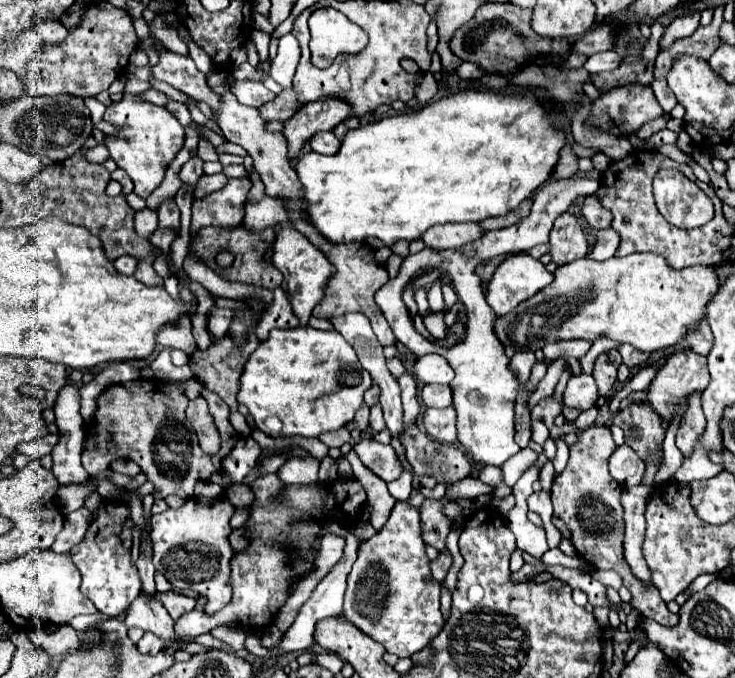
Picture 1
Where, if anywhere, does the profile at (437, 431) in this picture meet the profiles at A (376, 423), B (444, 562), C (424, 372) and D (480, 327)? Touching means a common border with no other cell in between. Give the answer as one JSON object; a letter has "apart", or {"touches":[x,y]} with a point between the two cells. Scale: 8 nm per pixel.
{"A":"apart","B":"apart","C":"apart","D":{"touches":[454,422]}}

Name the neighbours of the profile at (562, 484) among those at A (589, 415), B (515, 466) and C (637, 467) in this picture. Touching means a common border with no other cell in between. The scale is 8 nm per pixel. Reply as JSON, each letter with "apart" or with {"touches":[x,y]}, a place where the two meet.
{"A":{"touches":[585,429]},"B":"apart","C":{"touches":[609,471]}}

